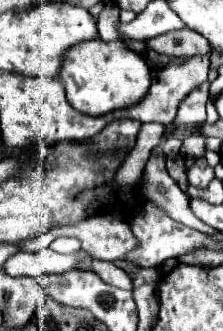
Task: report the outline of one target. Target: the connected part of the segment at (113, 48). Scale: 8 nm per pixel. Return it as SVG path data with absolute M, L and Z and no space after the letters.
M98 38L98 40L90 40L88 44L80 44L80 48L72 48L72 52L68 52L68 60L64 62L64 72L60 72L60 80L64 82L66 100L70 102L72 108L76 108L86 116L104 116L114 110L132 108L146 98L150 90L150 68L146 66L146 60L138 52L126 48L122 42L104 42Z

